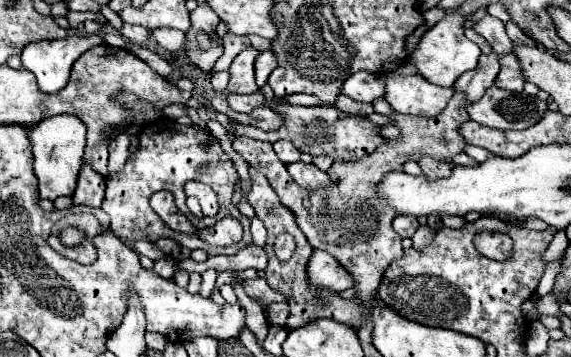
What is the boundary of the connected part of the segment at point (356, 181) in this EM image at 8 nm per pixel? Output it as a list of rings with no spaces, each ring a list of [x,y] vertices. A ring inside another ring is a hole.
[[[453,95],[449,105],[441,115],[435,119],[419,119],[411,115],[393,113],[389,115],[393,119],[393,125],[399,127],[401,139],[389,141],[387,145],[381,145],[375,153],[371,153],[367,159],[359,159],[355,163],[333,163],[329,167],[329,175],[335,177],[337,185],[331,189],[331,193],[319,191],[317,195],[321,199],[303,199],[303,187],[299,187],[291,175],[287,173],[287,167],[279,161],[275,155],[271,143],[267,141],[255,141],[249,137],[235,137],[233,149],[255,169],[259,169],[273,191],[279,195],[279,201],[295,215],[295,221],[299,229],[305,233],[309,245],[313,249],[323,249],[331,253],[343,267],[353,275],[355,289],[359,291],[359,299],[367,305],[375,299],[375,289],[381,283],[383,271],[395,261],[401,259],[403,247],[401,237],[395,233],[391,221],[395,219],[395,209],[383,201],[375,185],[381,183],[381,179],[391,171],[403,171],[405,161],[419,161],[423,155],[431,155],[433,159],[441,159],[451,163],[451,159],[463,151],[467,145],[463,135],[459,133],[459,127],[469,121],[465,99],[461,95]]]

